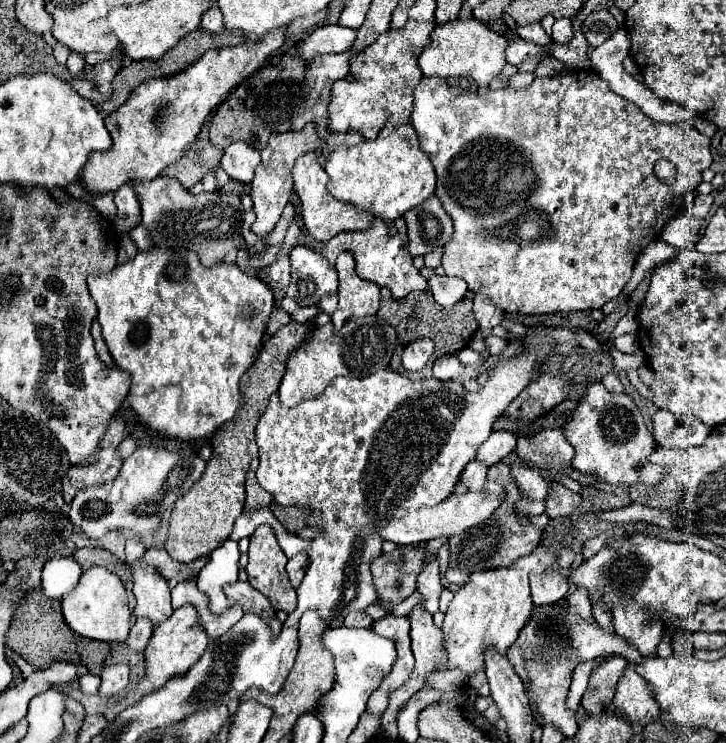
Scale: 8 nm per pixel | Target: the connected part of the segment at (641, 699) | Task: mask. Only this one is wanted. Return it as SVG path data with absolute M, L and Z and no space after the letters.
M628 664L622 680L618 682L614 706L630 720L638 724L648 724L660 716L658 702L654 700L652 688L646 680L638 678L634 672L634 664Z

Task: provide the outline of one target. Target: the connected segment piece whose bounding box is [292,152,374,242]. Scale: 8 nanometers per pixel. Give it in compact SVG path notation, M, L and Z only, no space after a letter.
M306 152L302 154L292 170L294 176L294 190L302 200L302 220L306 230L320 242L330 240L332 236L336 236L338 232L348 232L348 230L366 230L370 228L374 216L368 210L360 210L348 202L340 202L338 198L334 198L328 192L328 176L324 172L324 168L320 166L316 152Z

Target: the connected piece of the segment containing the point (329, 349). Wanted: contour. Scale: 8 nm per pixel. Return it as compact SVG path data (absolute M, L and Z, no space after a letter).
M378 316L348 320L340 332L334 332L332 322L316 328L310 334L310 338L300 348L296 348L288 358L286 374L278 388L280 402L284 406L296 406L302 400L320 396L336 376L364 378L382 368L388 368L394 342L396 342L394 328Z

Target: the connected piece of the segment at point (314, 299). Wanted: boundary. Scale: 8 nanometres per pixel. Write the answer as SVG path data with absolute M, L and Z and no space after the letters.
M296 246L290 252L290 286L286 296L294 298L300 306L316 306L324 294L338 290L338 274L316 250Z

